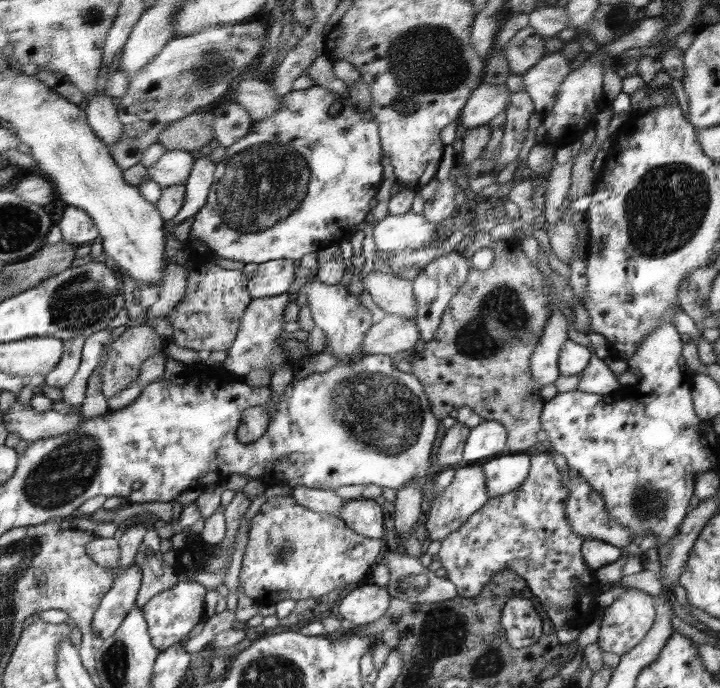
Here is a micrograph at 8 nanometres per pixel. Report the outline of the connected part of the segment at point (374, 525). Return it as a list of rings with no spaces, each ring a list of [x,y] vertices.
[[[358,499],[345,500],[341,508],[341,519],[361,535],[368,538],[382,538],[384,534],[384,514],[376,501]]]

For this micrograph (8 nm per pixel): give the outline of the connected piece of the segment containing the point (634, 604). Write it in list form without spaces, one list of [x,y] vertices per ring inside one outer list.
[[[632,588],[603,610],[603,627],[596,644],[602,652],[614,652],[620,657],[630,653],[651,631],[652,626],[655,625],[656,617],[655,598],[642,590]]]

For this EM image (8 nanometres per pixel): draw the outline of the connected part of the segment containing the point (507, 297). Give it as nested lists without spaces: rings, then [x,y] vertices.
[[[484,227],[461,254],[471,259],[474,252],[486,247],[494,251],[491,266],[485,271],[472,266],[467,281],[457,290],[443,312],[435,339],[426,342],[422,353],[414,354],[412,373],[425,386],[428,398],[431,399],[431,409],[441,421],[452,410],[469,406],[483,421],[496,421],[505,426],[507,450],[510,454],[516,454],[532,448],[539,439],[540,412],[543,412],[542,406],[545,404],[540,398],[540,385],[531,371],[531,357],[546,329],[551,308],[548,308],[540,270],[532,265],[520,244],[516,244],[516,239],[494,241]]]

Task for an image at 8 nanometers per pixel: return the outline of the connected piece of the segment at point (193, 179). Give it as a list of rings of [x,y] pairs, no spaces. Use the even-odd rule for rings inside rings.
[[[203,156],[194,161],[185,186],[185,202],[178,215],[168,222],[168,232],[175,230],[190,217],[194,217],[206,205],[207,198],[215,177],[217,164],[210,157]]]

